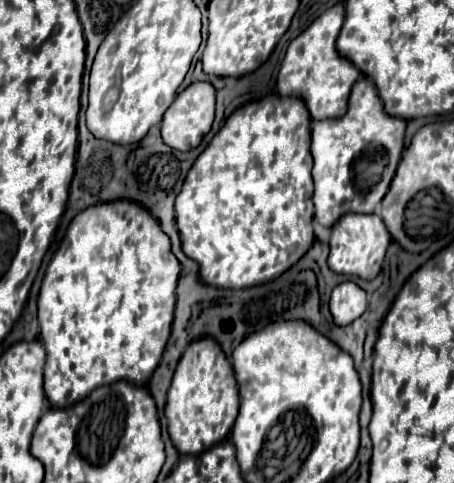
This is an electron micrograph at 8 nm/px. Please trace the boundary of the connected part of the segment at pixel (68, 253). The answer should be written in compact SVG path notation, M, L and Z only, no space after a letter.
M117 199L117 201L87 207L79 215L73 217L57 253L53 255L53 259L51 259L47 271L45 271L41 291L39 291L39 327L41 327L43 345L45 345L45 351L47 351L45 395L47 395L47 399L51 401L53 407L71 407L79 399L85 399L95 387L115 383L119 379L127 379L127 381L137 383L137 385L147 383L147 379L151 377L151 373L159 365L161 353L163 353L165 343L167 343L169 333L171 333L171 321L173 321L173 309L175 309L175 287L177 287L179 271L181 271L181 263L171 253L169 237L159 227L159 221L149 211L145 211L145 207L141 207L139 203L127 201L127 199Z

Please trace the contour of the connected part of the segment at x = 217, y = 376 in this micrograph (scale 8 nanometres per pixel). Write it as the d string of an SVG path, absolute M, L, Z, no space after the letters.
M213 337L195 339L183 351L165 405L167 431L179 453L197 455L215 443L221 443L229 433L239 413L239 387L233 365Z

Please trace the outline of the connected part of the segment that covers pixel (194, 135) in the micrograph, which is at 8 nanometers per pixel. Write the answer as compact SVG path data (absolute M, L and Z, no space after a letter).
M207 81L191 83L181 93L177 93L175 101L165 111L161 121L161 137L173 149L179 149L179 151L195 149L203 141L203 137L211 131L213 117L215 117L215 87Z

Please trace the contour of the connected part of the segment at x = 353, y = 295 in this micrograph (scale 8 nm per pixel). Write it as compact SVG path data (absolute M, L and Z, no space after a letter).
M353 281L339 283L331 293L329 309L337 325L349 325L367 309L367 293Z

